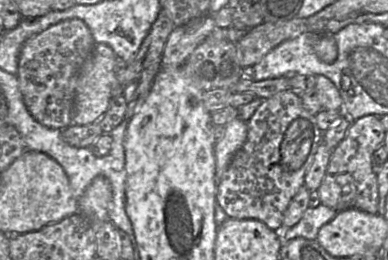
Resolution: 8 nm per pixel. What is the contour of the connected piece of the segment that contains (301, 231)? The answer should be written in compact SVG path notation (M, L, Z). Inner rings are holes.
M322 203L316 208L308 207L297 224L281 230L282 244L298 237L316 240L320 228L330 222L336 214L336 211Z

